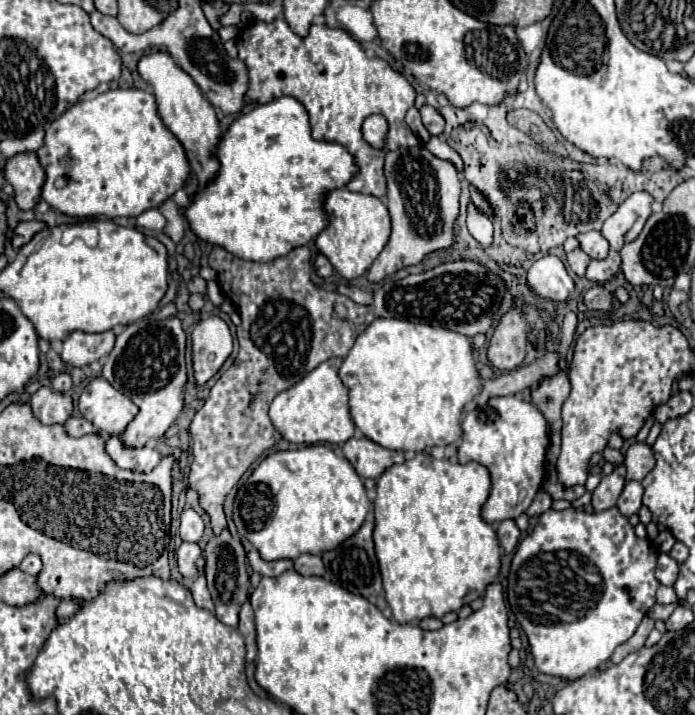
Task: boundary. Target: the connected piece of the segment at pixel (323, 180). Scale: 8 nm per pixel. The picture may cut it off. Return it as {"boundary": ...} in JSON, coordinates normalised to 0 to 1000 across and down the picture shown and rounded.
{"boundary":[[[401,136],[335,169],[315,200],[312,222],[318,228],[315,245],[281,273],[278,284],[266,292],[266,306],[289,334],[324,345],[338,359],[370,368],[393,365],[450,337],[473,315],[468,295],[471,273],[479,264],[496,262],[517,242],[511,220],[494,203],[447,192],[445,161],[424,136]]]}

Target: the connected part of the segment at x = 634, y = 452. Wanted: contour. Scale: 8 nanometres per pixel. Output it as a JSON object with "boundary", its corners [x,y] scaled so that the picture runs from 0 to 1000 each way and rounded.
{"boundary":[[[911,620],[899,634],[899,653],[902,673],[922,673],[942,653],[937,625],[931,620]]]}

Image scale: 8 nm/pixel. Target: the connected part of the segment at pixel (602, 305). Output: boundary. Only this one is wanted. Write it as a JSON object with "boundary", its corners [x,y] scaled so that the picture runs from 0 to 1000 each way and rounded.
{"boundary":[[[859,399],[859,401],[850,401],[845,410],[842,410],[842,427],[850,432],[850,435],[868,435],[868,438],[876,438],[882,432],[882,410],[873,407],[871,401]]]}

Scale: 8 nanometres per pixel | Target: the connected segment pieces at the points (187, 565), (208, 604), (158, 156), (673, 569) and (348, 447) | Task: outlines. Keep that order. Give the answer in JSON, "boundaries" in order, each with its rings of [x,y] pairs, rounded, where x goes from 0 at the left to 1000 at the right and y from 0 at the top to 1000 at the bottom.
{"boundaries":[[[[260,759],[255,765],[255,790],[263,807],[281,807],[283,804],[283,793],[281,785],[289,776],[289,765],[283,759]]],[[[286,804],[286,807],[278,813],[278,818],[272,821],[272,827],[275,827],[278,841],[281,841],[281,846],[283,846],[286,852],[301,852],[301,855],[306,855],[306,841],[304,841],[304,835],[301,835],[301,827],[298,827],[295,807],[292,807],[292,804]]],[[[157,124],[134,138],[119,138],[102,147],[71,175],[65,203],[53,211],[53,217],[68,242],[59,276],[76,292],[117,306],[137,301],[148,301],[154,306],[200,303],[206,295],[229,290],[252,267],[258,267],[275,242],[263,203],[232,169],[223,136],[206,124]]],[[[948,773],[948,785],[945,785],[945,796],[942,796],[942,807],[954,815],[954,818],[968,818],[977,801],[977,787],[971,782],[965,782],[960,773]]],[[[525,611],[502,614],[494,622],[494,634],[519,670],[545,670],[563,650],[583,645],[577,631],[554,628]]]]}

